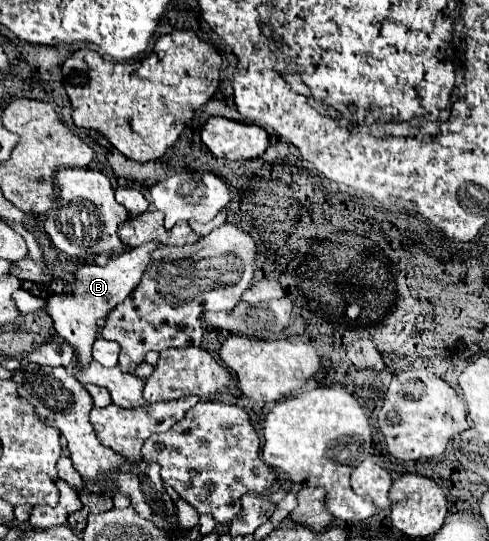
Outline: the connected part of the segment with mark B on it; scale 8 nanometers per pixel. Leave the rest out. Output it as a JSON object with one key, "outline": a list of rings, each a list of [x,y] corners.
{"outline":[[[150,241],[140,247],[132,247],[114,259],[108,259],[104,265],[86,265],[78,269],[76,289],[72,293],[48,297],[46,311],[54,319],[54,329],[70,347],[76,349],[76,357],[82,367],[90,365],[92,361],[90,347],[100,337],[100,321],[106,319],[106,313],[110,313],[116,307],[116,303],[122,303],[138,287],[142,273],[150,265],[152,251],[158,247],[158,241]]]}

